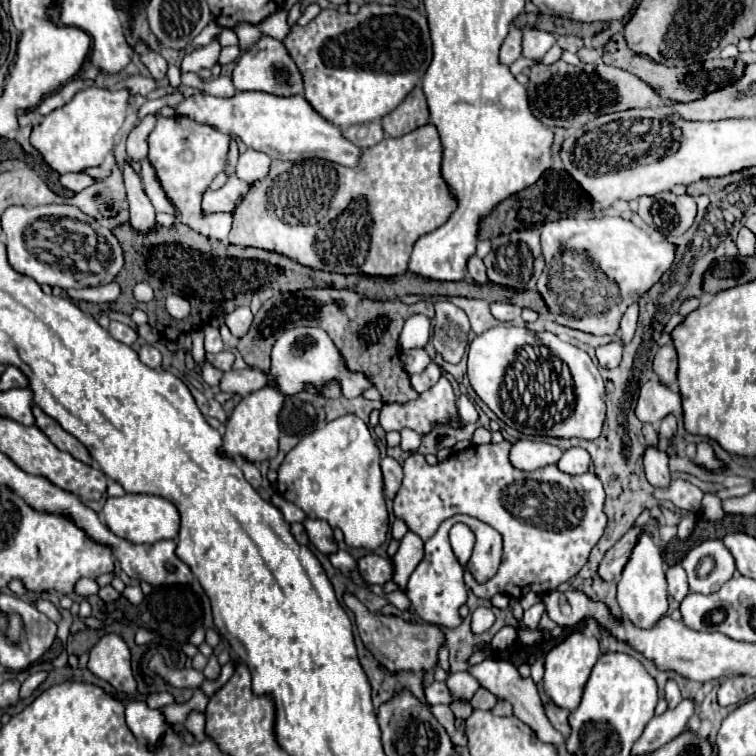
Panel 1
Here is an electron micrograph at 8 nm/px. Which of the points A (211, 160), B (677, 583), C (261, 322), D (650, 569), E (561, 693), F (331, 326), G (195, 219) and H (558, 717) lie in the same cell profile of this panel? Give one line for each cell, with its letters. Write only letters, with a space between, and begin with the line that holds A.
A G
B
C F
D
E
H

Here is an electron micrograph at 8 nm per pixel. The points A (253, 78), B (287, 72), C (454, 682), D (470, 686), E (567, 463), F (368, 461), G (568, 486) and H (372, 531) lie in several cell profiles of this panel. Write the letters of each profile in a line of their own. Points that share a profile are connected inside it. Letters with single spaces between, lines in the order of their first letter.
A B
C D
E
F H
G

